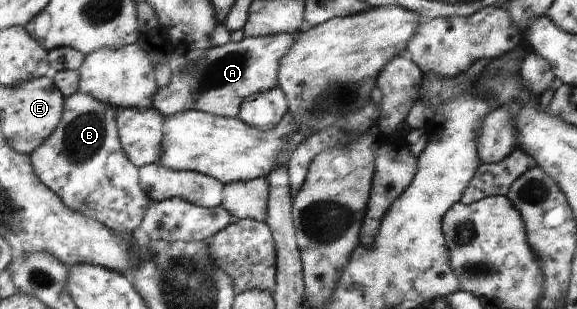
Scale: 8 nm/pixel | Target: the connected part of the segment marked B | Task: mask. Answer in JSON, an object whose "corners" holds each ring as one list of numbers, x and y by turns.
{"corners":[[77,90,67,97,62,121,51,133,51,137,30,153,29,157,33,159,34,171,43,185,50,186,75,213,82,213,85,217,100,221,118,234,132,234,143,223,151,199,141,185,139,167,127,157,123,149,118,124,115,121,116,109,109,103,103,103]]}

